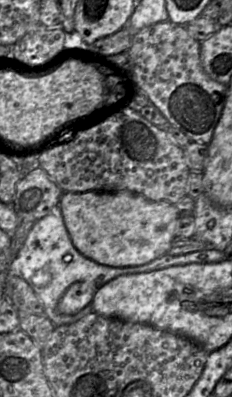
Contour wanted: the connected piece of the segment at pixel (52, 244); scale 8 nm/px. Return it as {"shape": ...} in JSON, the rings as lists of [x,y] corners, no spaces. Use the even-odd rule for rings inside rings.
{"shape":[[[60,205],[35,222],[16,257],[16,272],[31,286],[43,304],[45,315],[55,325],[67,325],[77,322],[93,312],[92,305],[87,305],[74,315],[64,315],[58,311],[58,302],[66,290],[80,281],[80,274],[90,274],[98,279],[98,284],[106,284],[120,275],[145,273],[147,264],[130,267],[111,267],[99,264],[82,255],[73,245],[66,229]]]}

